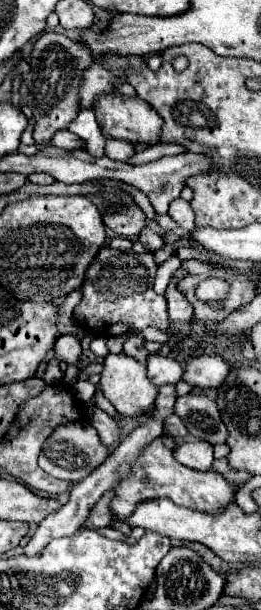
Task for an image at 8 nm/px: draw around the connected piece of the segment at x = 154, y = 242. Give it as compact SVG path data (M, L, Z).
M143 228L137 238L139 238L139 242L141 242L147 250L151 250L151 252L157 252L157 250L161 250L161 248L165 246L163 238L161 238L155 230L151 230L151 228Z

